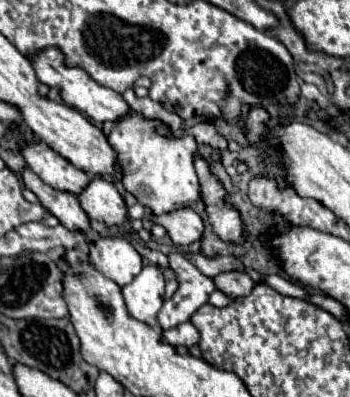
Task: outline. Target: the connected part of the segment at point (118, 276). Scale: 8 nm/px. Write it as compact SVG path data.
M98 238L90 244L90 264L120 288L132 282L142 270L142 256L126 238Z

